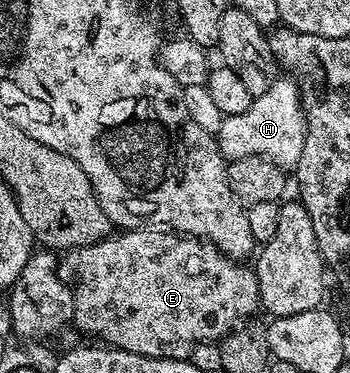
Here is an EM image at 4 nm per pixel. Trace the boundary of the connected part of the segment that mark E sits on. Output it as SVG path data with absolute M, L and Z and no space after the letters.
M151 230L155 232L123 232L104 236L103 239L95 241L93 244L80 247L75 260L75 282L73 289L75 296L74 323L79 323L81 329L92 332L104 345L113 348L120 348L123 351L136 352L139 355L158 357L186 357L196 344L202 341L219 342L224 336L234 332L244 322L250 321L251 316L256 311L260 311L259 287L255 277L254 267L243 262L236 262L231 257L220 252L213 244L204 242L198 236L186 234L172 234L167 230Z

